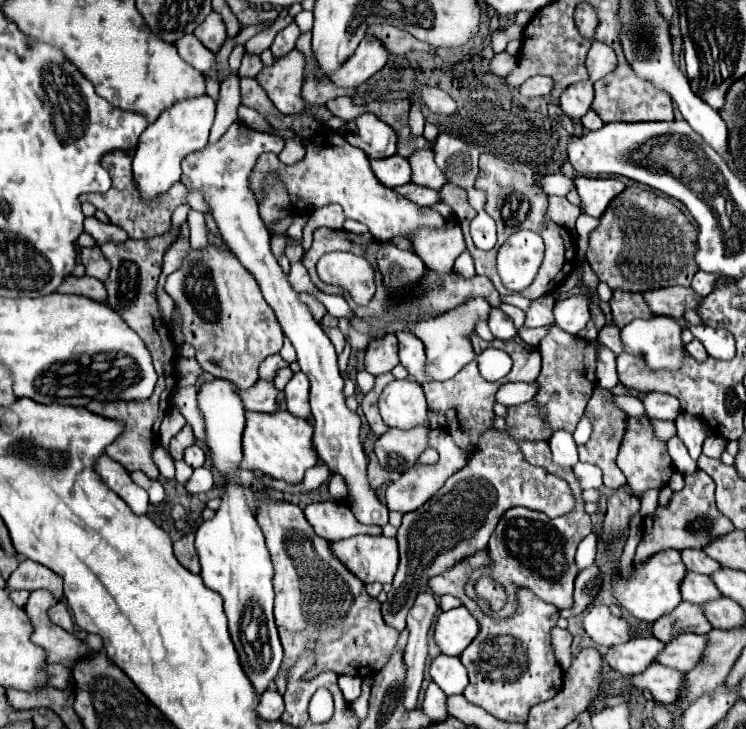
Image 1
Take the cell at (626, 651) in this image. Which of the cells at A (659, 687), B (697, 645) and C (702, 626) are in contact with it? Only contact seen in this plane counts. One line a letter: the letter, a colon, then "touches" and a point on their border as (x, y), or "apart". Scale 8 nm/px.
A: touches (640, 671)
B: touches (659, 652)
C: touches (656, 637)

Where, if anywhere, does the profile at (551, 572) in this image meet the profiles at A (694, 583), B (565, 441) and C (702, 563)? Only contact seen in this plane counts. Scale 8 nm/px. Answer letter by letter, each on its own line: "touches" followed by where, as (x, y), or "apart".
A: apart
B: touches (553, 462)
C: apart

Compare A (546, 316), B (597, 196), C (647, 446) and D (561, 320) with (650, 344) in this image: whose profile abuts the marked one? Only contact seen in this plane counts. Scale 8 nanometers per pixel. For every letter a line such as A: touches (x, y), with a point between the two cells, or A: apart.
A: apart
B: apart
C: apart
D: apart

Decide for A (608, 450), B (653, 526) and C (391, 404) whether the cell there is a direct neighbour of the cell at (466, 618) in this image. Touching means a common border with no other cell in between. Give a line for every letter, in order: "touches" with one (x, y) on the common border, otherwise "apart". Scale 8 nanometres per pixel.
A: apart
B: apart
C: apart

